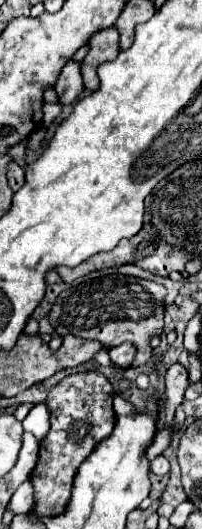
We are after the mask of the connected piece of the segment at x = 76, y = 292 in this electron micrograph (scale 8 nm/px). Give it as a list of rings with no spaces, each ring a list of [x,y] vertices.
[[[109,274],[63,290],[49,312],[49,322],[55,334],[59,334],[61,338],[71,332],[73,336],[79,338],[97,340],[105,344],[105,348],[131,342],[137,348],[133,366],[143,366],[151,360],[153,352],[153,348],[149,346],[149,338],[161,334],[163,314],[165,314],[165,286],[133,276]]]

